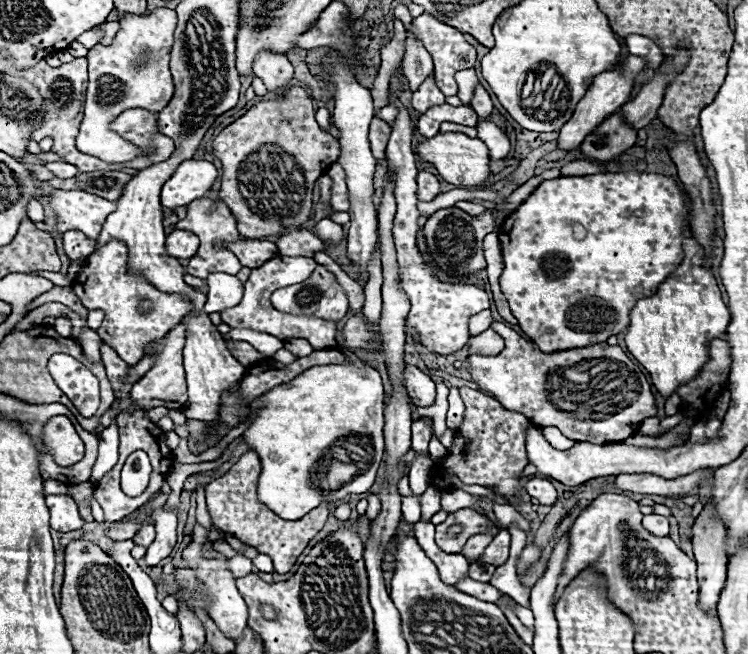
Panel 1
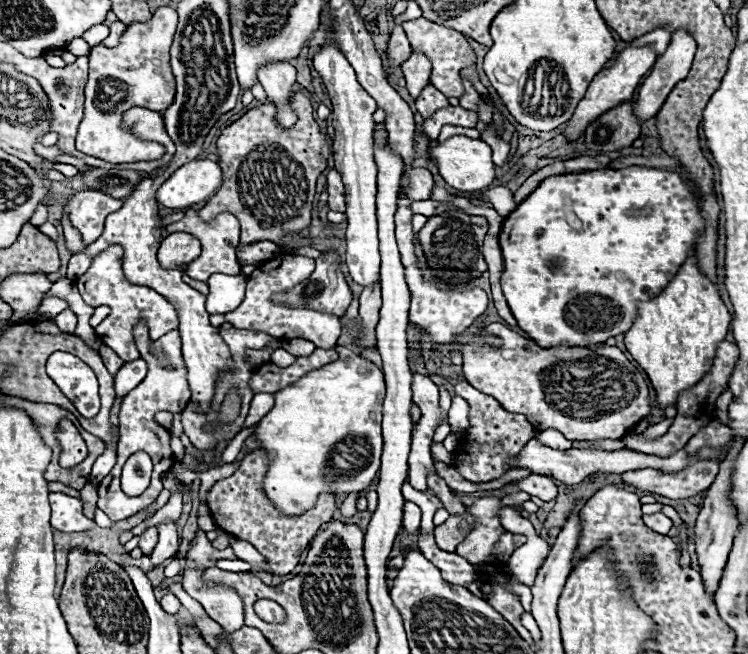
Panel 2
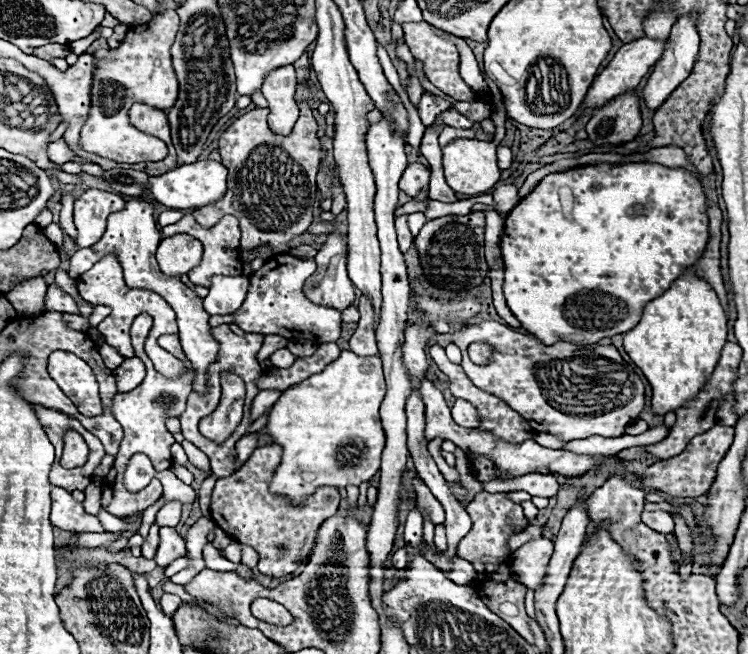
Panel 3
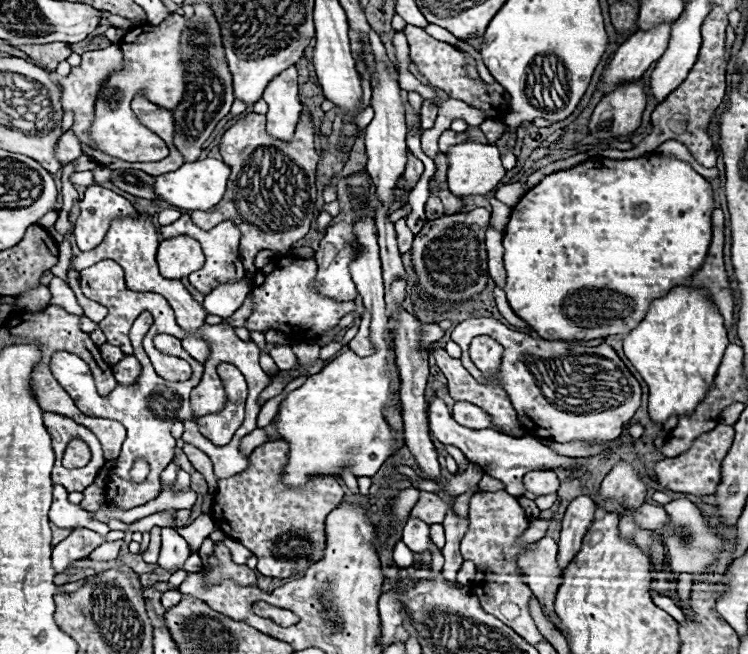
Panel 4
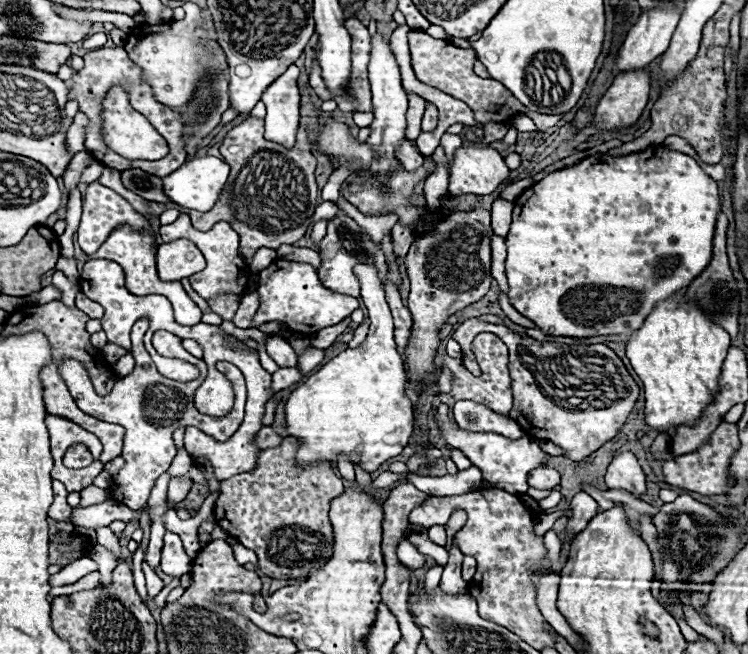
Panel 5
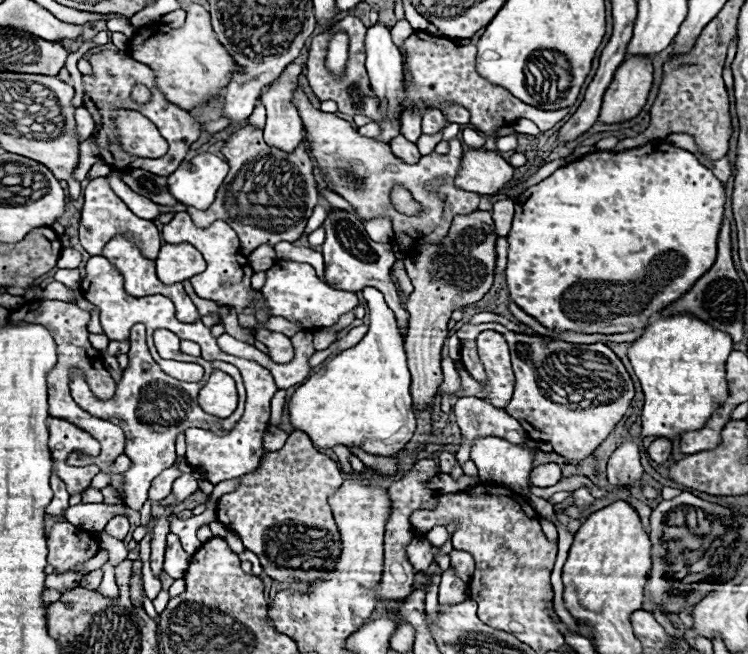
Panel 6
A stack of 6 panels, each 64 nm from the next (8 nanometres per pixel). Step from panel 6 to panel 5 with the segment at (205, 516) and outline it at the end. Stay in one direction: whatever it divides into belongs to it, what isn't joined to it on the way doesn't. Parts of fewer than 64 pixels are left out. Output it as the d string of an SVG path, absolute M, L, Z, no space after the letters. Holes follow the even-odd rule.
M208 506L208 516L202 520L198 520L198 514L196 516L192 516L192 518L188 518L188 520L180 520L178 516L176 516L176 510L168 510L166 512L166 518L164 518L166 522L166 528L168 530L174 530L180 538L182 538L182 542L184 542L184 546L186 546L186 554L190 556L190 558L194 558L196 554L198 554L198 550L200 550L200 542L198 542L198 528L200 528L200 524L202 522L214 522L214 506Z

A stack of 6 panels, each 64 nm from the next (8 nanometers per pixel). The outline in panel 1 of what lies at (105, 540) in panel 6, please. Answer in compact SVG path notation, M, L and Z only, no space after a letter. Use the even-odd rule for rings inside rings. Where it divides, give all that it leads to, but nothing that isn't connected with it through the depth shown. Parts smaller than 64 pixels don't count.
M52 494L46 496L46 504L50 508L50 526L54 530L72 532L80 530L86 524L78 512L78 504L74 502L74 498L64 494Z

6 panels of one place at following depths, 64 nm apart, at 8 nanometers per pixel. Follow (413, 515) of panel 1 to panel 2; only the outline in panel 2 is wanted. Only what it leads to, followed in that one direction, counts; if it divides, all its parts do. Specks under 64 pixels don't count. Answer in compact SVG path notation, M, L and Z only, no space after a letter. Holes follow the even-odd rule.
M414 502L404 504L404 522L402 524L410 536L418 534L418 530L420 530L420 508Z

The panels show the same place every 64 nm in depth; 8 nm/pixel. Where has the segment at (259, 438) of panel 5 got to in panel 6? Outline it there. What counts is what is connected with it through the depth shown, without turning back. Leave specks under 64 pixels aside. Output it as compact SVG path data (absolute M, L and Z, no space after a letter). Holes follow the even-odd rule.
M268 426L266 434L264 434L264 448L266 450L276 450L278 446L284 446L284 442L288 440L288 434L276 426Z

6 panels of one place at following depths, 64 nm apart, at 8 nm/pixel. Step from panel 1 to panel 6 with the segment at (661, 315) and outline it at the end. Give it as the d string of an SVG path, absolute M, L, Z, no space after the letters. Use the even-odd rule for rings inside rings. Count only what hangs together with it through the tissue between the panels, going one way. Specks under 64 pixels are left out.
M690 314L652 318L642 338L628 350L628 358L644 390L642 436L678 440L686 430L698 430L710 414L728 398L726 358L732 352L732 338L706 326Z

